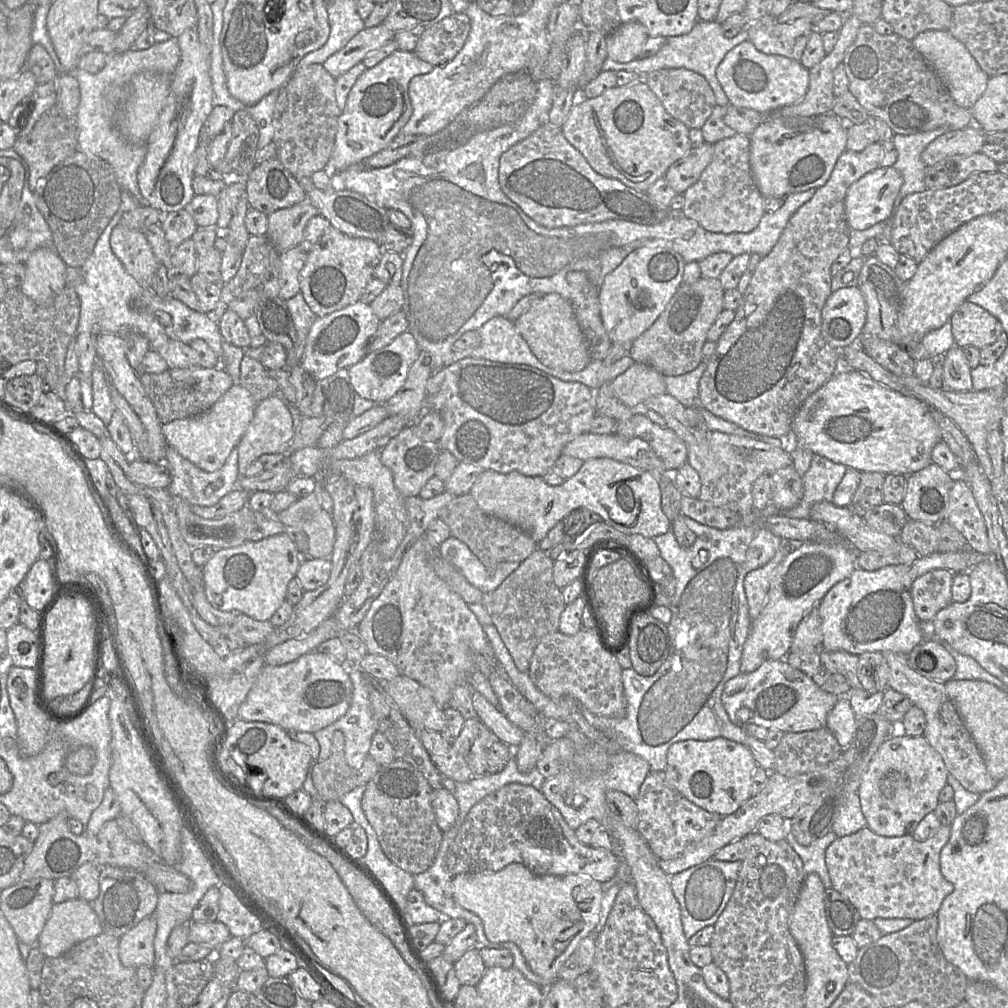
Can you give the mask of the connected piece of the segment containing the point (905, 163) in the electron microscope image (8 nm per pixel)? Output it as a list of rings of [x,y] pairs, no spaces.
[[[939,127],[934,130],[911,134],[894,134],[893,143],[897,150],[897,161],[892,165],[902,176],[903,184],[894,201],[891,218],[894,217],[902,200],[927,189],[925,185],[925,163],[921,159],[923,150],[948,129]]]

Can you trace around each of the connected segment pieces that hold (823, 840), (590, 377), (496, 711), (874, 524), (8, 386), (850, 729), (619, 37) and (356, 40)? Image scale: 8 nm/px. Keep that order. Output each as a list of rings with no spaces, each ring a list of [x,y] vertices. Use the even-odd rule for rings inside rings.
[[[831,830],[808,846],[801,845],[790,831],[787,832],[785,837],[790,846],[801,858],[805,873],[818,874],[825,888],[832,887],[825,862],[826,850],[837,837]]]
[[[625,355],[611,365],[606,365],[603,361],[591,361],[584,369],[578,372],[560,371],[557,373],[547,370],[553,377],[567,382],[579,382],[593,391],[596,391],[603,384],[611,383],[617,376],[624,373],[635,361],[629,355]]]
[[[473,690],[472,701],[478,718],[495,737],[510,747],[517,748],[524,736],[524,732],[510,722],[498,707],[493,706],[476,690]]]
[[[881,503],[866,511],[862,519],[878,532],[899,537],[908,517],[901,505]]]
[[[36,374],[18,376],[5,384],[3,400],[10,406],[27,412],[43,395],[41,381]]]
[[[842,696],[829,712],[826,727],[831,731],[839,745],[847,747],[855,733],[855,719],[850,701],[847,696]]]
[[[639,22],[622,23],[607,36],[606,51],[610,59],[628,63],[638,58],[642,47],[649,37],[646,27]]]
[[[383,23],[375,27],[364,28],[341,50],[330,56],[323,67],[336,79],[358,63],[362,63],[367,55],[394,40],[395,34],[396,32],[387,28]]]

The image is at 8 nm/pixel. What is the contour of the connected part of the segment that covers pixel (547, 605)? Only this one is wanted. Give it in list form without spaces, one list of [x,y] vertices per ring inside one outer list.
[[[538,548],[497,589],[483,594],[482,604],[520,672],[529,674],[534,650],[541,639],[559,631],[560,616],[566,604],[562,590],[554,583],[553,568],[554,561]]]

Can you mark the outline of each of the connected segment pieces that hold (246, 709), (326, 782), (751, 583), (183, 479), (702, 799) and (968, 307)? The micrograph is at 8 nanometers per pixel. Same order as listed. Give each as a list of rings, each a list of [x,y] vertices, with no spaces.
[[[314,650],[283,665],[265,665],[241,704],[238,718],[275,724],[286,731],[315,733],[348,711],[352,692],[348,667],[331,656]]]
[[[336,731],[332,738],[332,754],[315,765],[312,779],[321,802],[338,800],[360,785],[366,785],[378,772],[379,764],[368,755],[360,769],[348,766],[344,757],[345,737]]]
[[[783,540],[774,557],[766,565],[750,571],[745,576],[744,589],[751,620],[756,619],[761,613],[776,571],[790,551],[789,540]]]
[[[168,446],[166,450],[165,466],[167,467],[171,482],[168,491],[172,496],[178,496],[190,505],[214,506],[227,493],[236,489],[236,479],[239,469],[238,446],[229,454],[227,460],[221,468],[213,472],[206,472],[195,464],[184,458],[173,447]]]
[[[717,737],[673,743],[667,752],[664,771],[668,783],[688,800],[708,812],[724,817],[734,813],[751,797],[752,775],[757,765],[745,744]]]
[[[965,300],[952,314],[955,345],[983,349],[993,344],[1004,331],[1000,321],[981,306]]]

